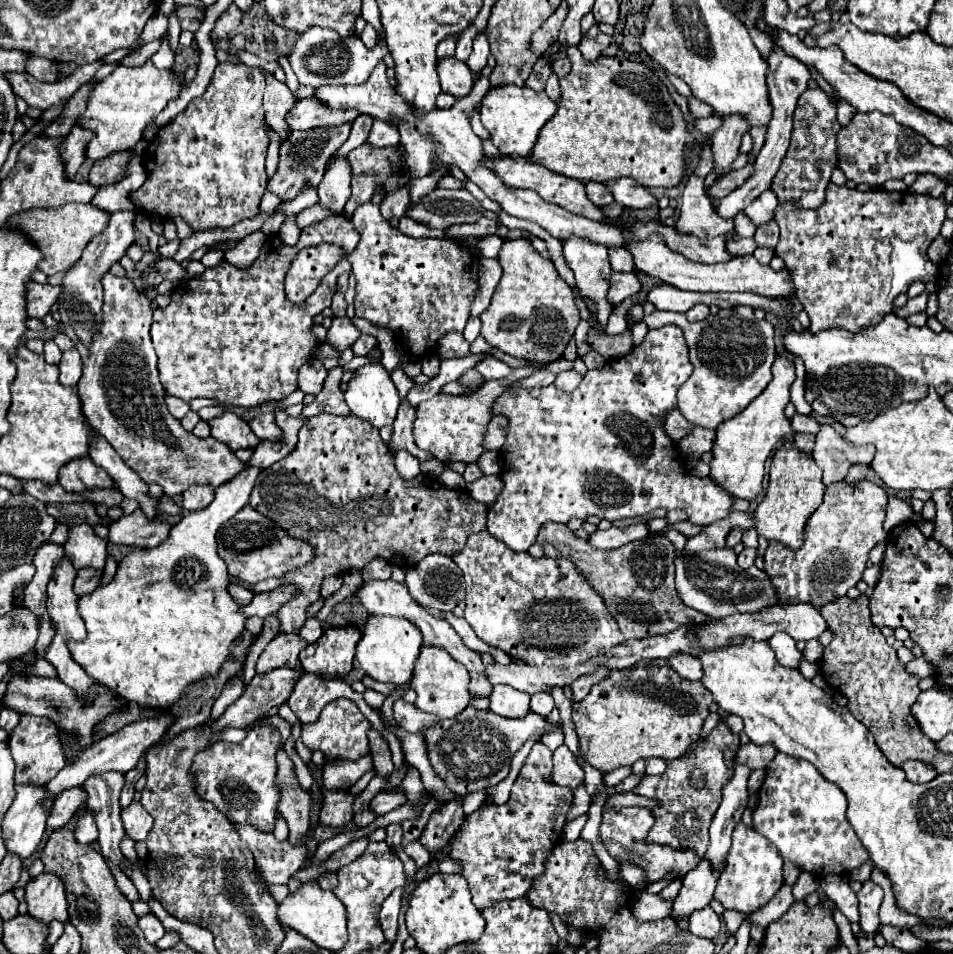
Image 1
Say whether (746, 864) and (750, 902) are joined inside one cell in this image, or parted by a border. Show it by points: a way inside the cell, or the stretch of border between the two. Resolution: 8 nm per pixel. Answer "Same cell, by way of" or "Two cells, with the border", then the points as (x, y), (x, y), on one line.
Same cell, by way of (748, 882)

